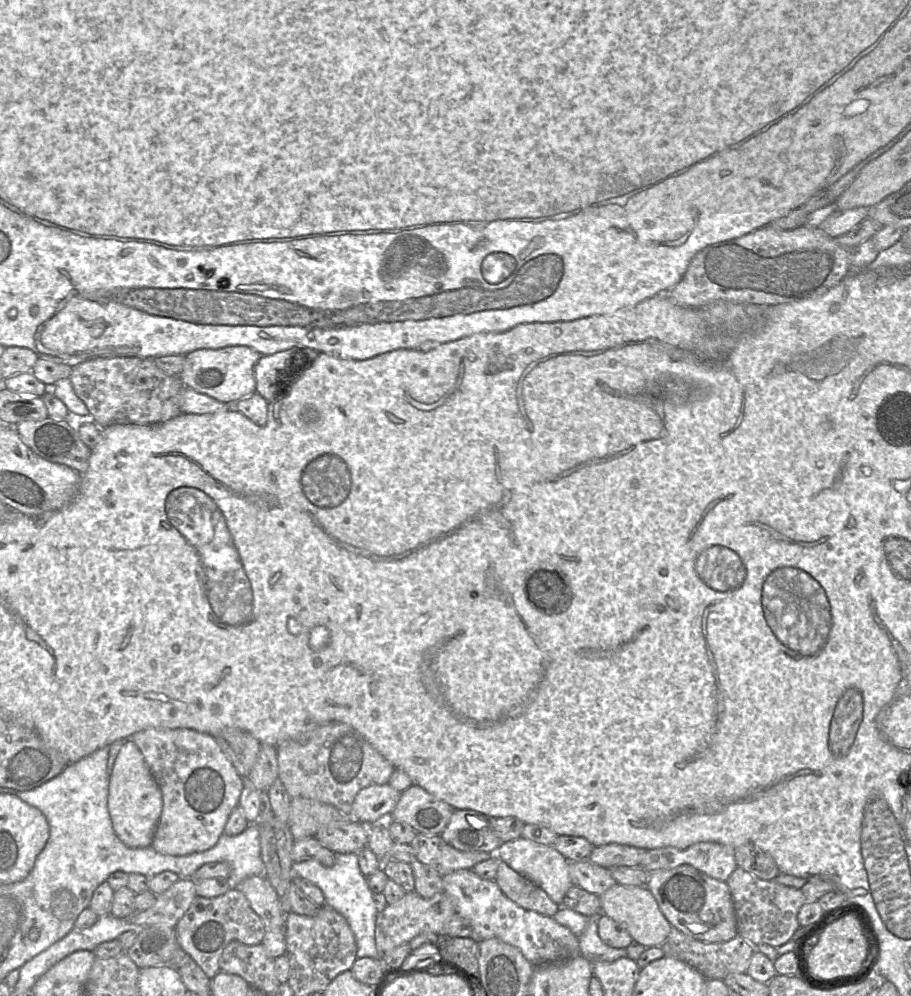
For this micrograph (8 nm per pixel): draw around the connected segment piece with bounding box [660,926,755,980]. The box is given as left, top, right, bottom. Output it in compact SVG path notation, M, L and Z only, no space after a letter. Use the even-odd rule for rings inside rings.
M673 926L665 942L660 946L664 956L677 958L699 971L705 979L724 978L730 973L746 973L750 959L755 952L755 947L739 934L726 942L709 943L694 939Z

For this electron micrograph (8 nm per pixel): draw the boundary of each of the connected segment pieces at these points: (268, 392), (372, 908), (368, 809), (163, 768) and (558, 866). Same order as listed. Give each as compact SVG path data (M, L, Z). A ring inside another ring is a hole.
M312 349L294 352L294 350L284 350L270 355L262 355L254 367L256 380L256 392L264 397L268 402L278 395L278 384L282 381L282 374L289 369L290 363L297 359L316 359L318 352ZM290 355L289 359L286 356Z
M335 853L335 862L330 867L316 860L293 863L292 871L293 875L309 880L318 886L325 897L325 904L345 917L354 934L357 958L381 958L375 944L378 911L366 877L360 871L356 853Z
M389 783L368 786L356 795L351 818L366 826L386 822L400 797L401 792L391 787Z
M147 728L133 734L131 740L141 751L162 793L162 813L150 846L160 854L172 856L183 856L212 848L223 834L231 812L238 807L240 795L247 783L214 737L188 728Z
M519 837L503 843L495 853L510 868L532 881L544 890L560 907L569 888L573 885L569 875L569 860L559 853L552 845L543 845Z

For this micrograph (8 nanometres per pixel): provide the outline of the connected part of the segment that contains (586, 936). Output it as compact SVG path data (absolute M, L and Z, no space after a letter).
M602 914L588 917L588 923L578 937L580 954L587 960L600 959L608 962L626 957L626 948L613 948L606 945L598 935L598 924Z

